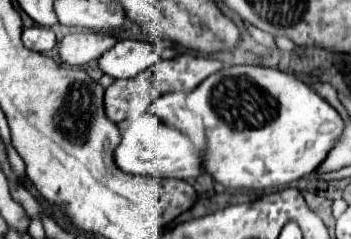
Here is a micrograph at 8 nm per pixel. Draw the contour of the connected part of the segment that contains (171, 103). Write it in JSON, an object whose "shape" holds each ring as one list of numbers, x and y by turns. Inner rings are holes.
{"shape":[[168,93,158,97,150,109,156,117,160,117,162,123,176,127,184,135,190,137,190,141,202,151,204,149,204,125,202,119,192,117,192,113,184,105,184,93]]}

